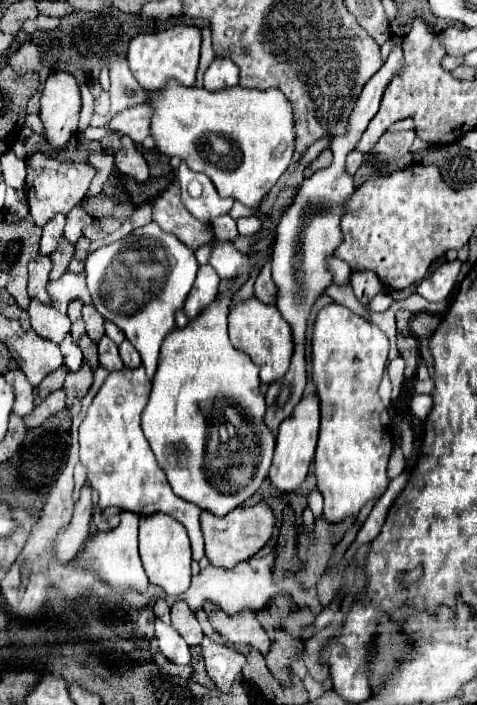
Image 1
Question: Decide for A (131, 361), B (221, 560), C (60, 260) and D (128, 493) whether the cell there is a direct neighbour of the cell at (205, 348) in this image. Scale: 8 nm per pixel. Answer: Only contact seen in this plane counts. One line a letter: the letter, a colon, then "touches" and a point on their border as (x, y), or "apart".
A: apart
B: touches (221, 515)
C: apart
D: touches (156, 457)

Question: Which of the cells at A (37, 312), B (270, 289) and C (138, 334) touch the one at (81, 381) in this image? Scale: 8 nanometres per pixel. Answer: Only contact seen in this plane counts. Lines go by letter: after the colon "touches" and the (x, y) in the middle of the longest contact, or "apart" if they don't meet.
A: apart
B: apart
C: apart

